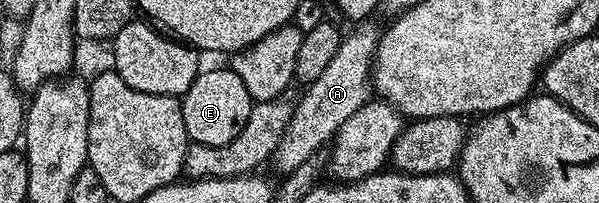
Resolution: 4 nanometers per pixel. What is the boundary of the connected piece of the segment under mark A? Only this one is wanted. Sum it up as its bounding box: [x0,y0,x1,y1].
[272,22,380,174]

